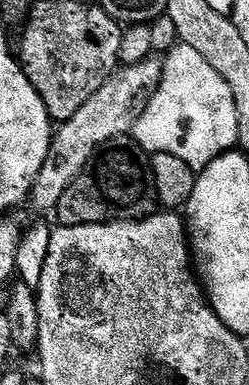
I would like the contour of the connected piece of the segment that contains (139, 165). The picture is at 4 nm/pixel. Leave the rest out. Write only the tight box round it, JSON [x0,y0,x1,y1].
[56,137,159,226]

